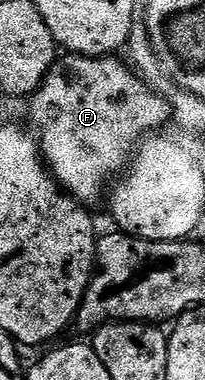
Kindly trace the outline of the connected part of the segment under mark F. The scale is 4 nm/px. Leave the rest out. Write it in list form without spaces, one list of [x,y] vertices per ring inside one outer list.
[[[67,53],[62,57],[55,61],[42,85],[29,99],[29,125],[36,131],[43,159],[53,174],[54,181],[79,202],[91,204],[90,202],[101,200],[106,181],[117,170],[122,172],[127,169],[135,147],[147,136],[161,131],[158,129],[166,121],[169,123],[172,115],[170,106],[161,93],[157,89],[153,90],[150,87],[153,85],[147,79],[138,77],[123,59],[123,63],[118,59],[118,56],[87,58],[84,54]]]

